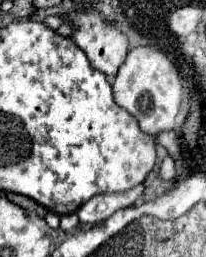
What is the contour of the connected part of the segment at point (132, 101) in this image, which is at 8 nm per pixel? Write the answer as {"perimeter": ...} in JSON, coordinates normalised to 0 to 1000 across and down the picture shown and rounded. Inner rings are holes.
{"perimeter":[[[650,183],[583,261],[553,323],[553,393],[650,447],[709,525],[757,533],[786,510],[845,502],[854,447],[883,401],[883,315],[854,253],[757,183]]]}

